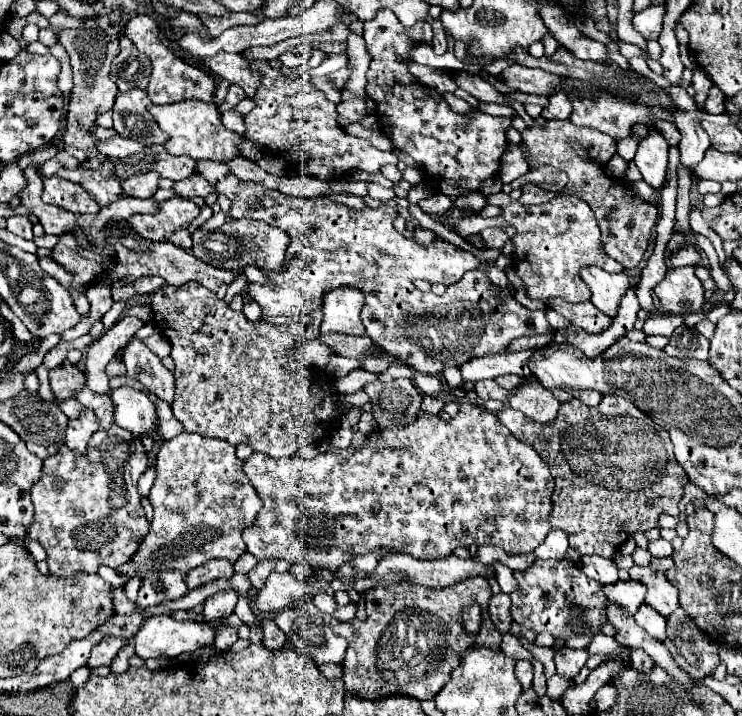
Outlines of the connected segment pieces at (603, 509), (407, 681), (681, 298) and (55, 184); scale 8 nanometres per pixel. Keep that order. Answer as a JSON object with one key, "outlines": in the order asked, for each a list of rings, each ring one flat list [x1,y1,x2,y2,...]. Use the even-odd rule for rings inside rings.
{"outlines":[[[604,394,598,406,586,406,578,398,572,398,560,406,554,424,534,424,534,420,526,420,526,416,512,408,504,408,496,416,518,440,528,442,548,462,556,484,550,524,552,528,564,530,570,546,582,556,598,554,602,558,612,558,628,536,638,530,654,528,662,512,672,516,680,514,678,502,684,496,688,476,684,468,678,466,668,432,654,424,654,420,650,420,650,416,638,410,630,400,616,394]],[[482,576,466,578,440,590,414,588,410,584,368,590,368,618,364,622,350,620,332,626,334,632,344,636,348,642,346,656,342,660,342,682,346,692,366,700,376,700,388,694,406,694,416,700,432,698,450,680,452,670,460,664,462,654,472,644,500,650,502,634,492,624,488,614,490,596,490,584],[470,604,480,604,482,608,482,624,478,632,468,632,464,628,462,612],[414,606,420,606,418,614,414,612]],[[694,266,678,268,676,272,666,272,666,278,654,286,654,294,660,300,664,312,690,314,704,306,704,288,694,274]],[[58,174,44,178,42,200,46,204,60,206,76,216,82,216,82,214,96,216,100,212,98,204,94,204,94,200,90,200,90,196,86,196,86,190,80,184,60,178]]]}

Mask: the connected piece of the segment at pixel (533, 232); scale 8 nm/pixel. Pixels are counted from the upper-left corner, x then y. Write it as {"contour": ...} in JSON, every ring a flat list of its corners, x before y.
{"contour":[[556,196,540,206,524,206,518,200,512,200,506,206,500,206,500,216,516,228,516,234,510,238,516,252,510,256,516,262,514,270,524,282,526,296,530,300,540,300,546,310,552,310,550,300,562,298,570,304,580,304,590,300,590,290,580,280,580,268,584,266,608,266,608,270,622,272,624,266,604,254,600,242,600,228,596,224,594,212,584,200,576,196]]}

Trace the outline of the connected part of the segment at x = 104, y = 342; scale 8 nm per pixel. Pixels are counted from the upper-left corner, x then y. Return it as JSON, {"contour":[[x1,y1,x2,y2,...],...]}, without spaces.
{"contour":[[124,316,114,324,114,328,106,330,104,336,100,336,88,347,86,354,86,384,94,392,108,392,110,376,106,374,106,364,122,352,122,348,134,338,134,334,142,328,142,320,134,316]]}

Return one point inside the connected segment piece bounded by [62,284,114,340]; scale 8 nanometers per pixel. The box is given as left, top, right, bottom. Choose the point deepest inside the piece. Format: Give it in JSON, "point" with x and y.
{"point":[100,297]}

